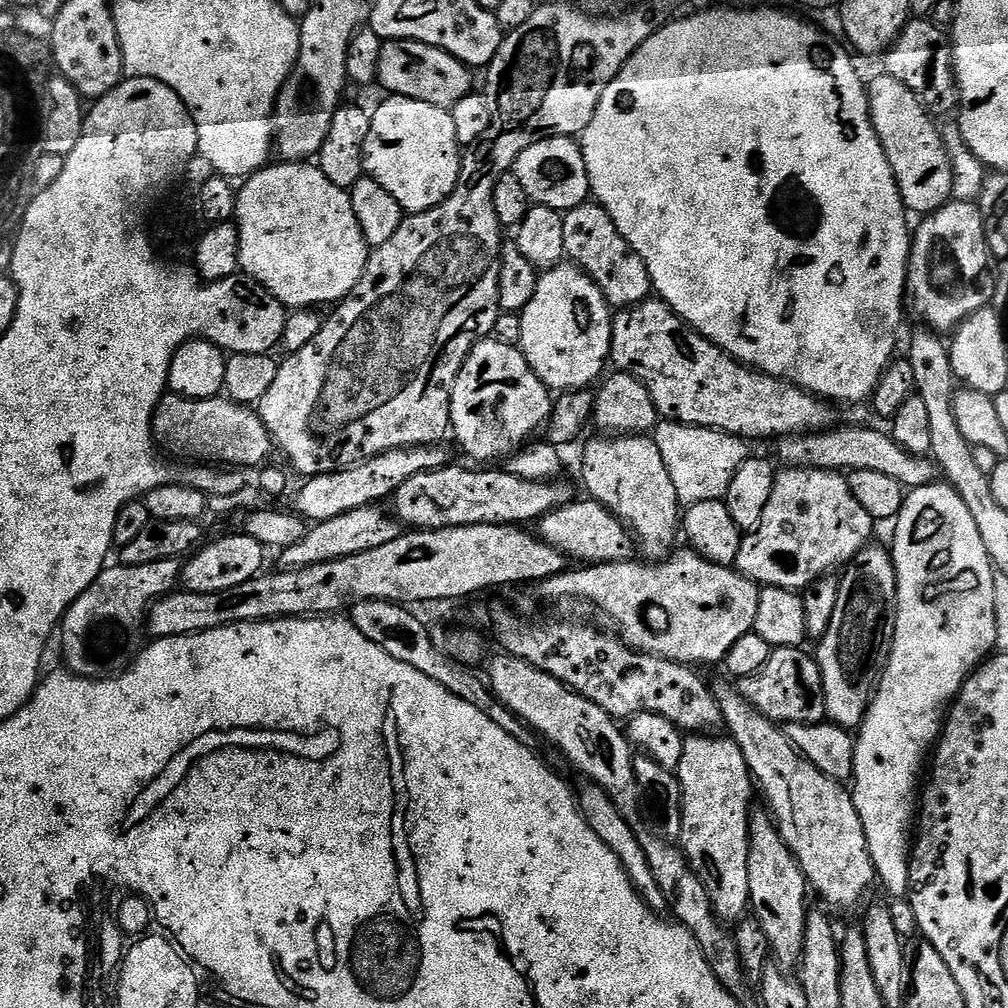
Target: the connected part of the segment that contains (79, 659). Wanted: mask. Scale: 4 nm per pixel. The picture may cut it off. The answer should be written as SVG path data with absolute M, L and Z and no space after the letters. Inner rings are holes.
M176 558L146 562L146 566L117 563L116 568L112 567L105 567L96 581L70 605L58 632L67 671L90 680L115 677L131 665L133 653L141 647L140 632L142 636L149 607L173 591L182 580L182 564Z

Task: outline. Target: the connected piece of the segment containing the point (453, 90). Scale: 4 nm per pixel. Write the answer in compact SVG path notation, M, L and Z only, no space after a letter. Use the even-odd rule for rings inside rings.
M391 40L383 43L377 81L391 95L414 98L450 110L473 91L471 75L473 73L467 65L441 48L413 40Z

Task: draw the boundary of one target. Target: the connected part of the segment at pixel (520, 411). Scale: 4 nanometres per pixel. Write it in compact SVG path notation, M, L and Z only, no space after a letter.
M494 338L480 340L470 350L458 378L454 382L452 401L450 402L451 435L456 435L460 448L472 460L499 460L517 453L525 447L527 436L547 425L552 416L553 393L530 370L523 352L517 346L506 346L506 342L498 342Z

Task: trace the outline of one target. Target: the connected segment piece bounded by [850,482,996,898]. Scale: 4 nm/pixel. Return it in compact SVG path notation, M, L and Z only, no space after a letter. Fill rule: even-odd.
M933 482L921 488L911 489L904 497L904 505L899 516L894 521L894 527L896 527L896 533L892 536L892 544L890 543L892 561L896 567L896 625L894 626L894 638L892 639L890 658L886 662L886 666L881 672L880 679L873 691L872 703L868 706L868 713L865 714L864 720L859 726L858 735L860 737L857 735L854 740L856 749L854 750L854 762L852 763L850 791L854 806L858 810L858 818L862 820L862 826L866 834L866 846L870 850L870 858L876 868L877 881L881 885L884 883L884 888L890 895L904 898L908 895L908 883L910 882L908 861L910 859L910 849L914 843L913 828L914 817L918 812L918 785L921 783L926 761L929 759L934 745L939 741L942 725L946 719L946 709L956 699L956 695L960 693L961 688L964 687L964 681L985 660L993 655L996 648L994 614L995 571L993 562L982 544L982 537L978 532L977 523L974 522L974 516L967 510L966 504L962 502L962 498L959 497L955 489L947 482Z

